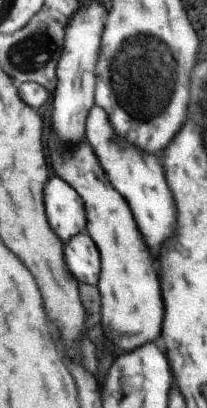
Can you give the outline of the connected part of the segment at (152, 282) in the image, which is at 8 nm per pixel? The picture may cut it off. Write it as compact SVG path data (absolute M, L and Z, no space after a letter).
M52 135L52 137L50 137L50 157L52 157L52 165L54 165L54 175L60 175L62 179L68 179L68 183L70 183L72 187L76 187L76 191L80 191L80 195L82 195L84 201L86 201L86 209L88 209L88 229L86 229L86 231L92 235L92 239L96 239L96 245L100 247L100 253L102 253L102 277L100 277L100 285L98 285L98 287L100 287L100 291L102 291L102 313L100 313L100 315L102 315L102 323L104 323L104 329L106 329L108 339L120 349L120 353L126 353L126 351L132 351L132 349L138 349L138 347L144 347L144 345L152 343L154 339L160 337L160 331L162 331L162 321L164 321L164 299L162 299L160 275L158 275L158 271L156 271L156 267L154 267L154 259L152 259L152 253L148 251L146 239L144 239L144 235L142 235L140 229L138 229L138 223L136 223L136 217L134 217L136 213L132 211L132 205L128 203L126 197L122 197L122 193L112 185L112 181L106 179L108 171L104 169L102 161L100 161L96 149L92 147L92 143L88 141L88 137L86 137L86 141L82 141L82 143L70 145L70 143L62 141L58 135Z

